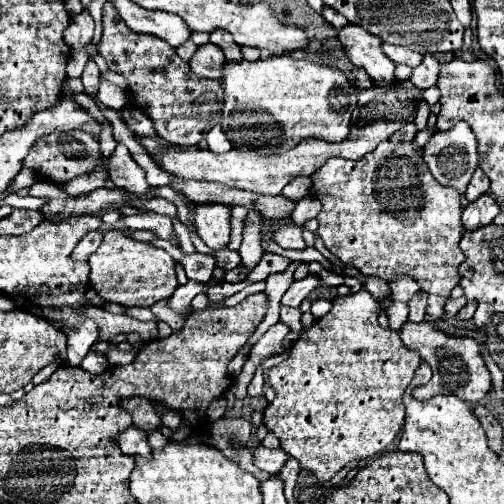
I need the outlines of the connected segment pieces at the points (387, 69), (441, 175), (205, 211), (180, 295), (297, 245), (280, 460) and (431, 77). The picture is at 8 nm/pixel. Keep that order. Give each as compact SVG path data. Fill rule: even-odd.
M350 24L338 30L338 40L342 42L350 62L364 68L374 86L392 86L396 82L396 64L384 56L380 36L374 36L368 30Z
M458 122L454 128L446 130L446 132L436 132L430 138L430 142L422 150L422 160L426 162L426 166L430 168L432 176L440 184L444 184L448 188L456 188L464 196L464 190L466 190L474 170L478 168L476 136L474 136L474 132L470 130L470 126L466 122Z
M224 204L196 206L196 234L212 250L226 248L230 242L230 214Z
M190 280L188 284L176 288L176 292L174 292L174 294L170 296L170 300L168 300L168 306L170 306L172 310L180 312L180 314L190 312L190 302L192 302L192 298L194 298L196 294L200 294L200 292L206 292L206 290L208 290L210 286L214 286L214 284L216 284L214 280L208 282L208 284L200 284L200 282Z
M274 222L272 238L286 250L306 250L302 228L294 222Z
M264 446L254 448L254 464L260 470L266 470L270 474L278 474L286 464L286 460L288 460L288 454L284 454L282 448L278 450L266 450Z
M430 54L430 56L424 56L422 64L416 66L414 72L412 72L412 78L410 78L412 84L414 84L416 88L420 88L420 90L426 90L426 88L430 88L430 86L436 86L438 68L440 68L440 64L438 64L438 60L436 60L432 54Z

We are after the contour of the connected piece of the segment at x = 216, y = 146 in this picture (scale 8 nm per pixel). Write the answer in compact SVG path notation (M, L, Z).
M220 126L212 128L212 130L208 132L206 140L208 140L208 146L212 148L212 152L216 152L216 154L224 154L224 152L232 150L232 144L228 142L228 138L224 136L224 132L222 132Z

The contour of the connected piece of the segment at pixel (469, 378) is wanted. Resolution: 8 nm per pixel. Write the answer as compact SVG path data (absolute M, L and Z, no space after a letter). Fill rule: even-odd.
M406 322L400 330L400 338L406 348L420 352L422 360L428 362L434 372L432 380L426 386L414 388L412 394L416 400L430 400L432 396L438 396L438 394L454 394L464 402L480 402L490 392L492 378L484 364L484 358L478 352L480 344L474 338L446 336L444 332L436 330L430 322L420 322L420 324Z

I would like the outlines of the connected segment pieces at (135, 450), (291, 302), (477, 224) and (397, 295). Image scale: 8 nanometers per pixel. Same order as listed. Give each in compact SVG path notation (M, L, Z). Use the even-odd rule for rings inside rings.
M130 426L116 438L118 448L128 456L152 456L152 448L146 440L146 434L136 426Z
M314 274L306 276L304 280L296 280L296 282L286 290L286 294L282 296L282 306L300 308L302 300L308 298L308 294L310 294L318 284L320 284L320 280L318 280L318 276L314 276Z
M484 194L478 200L470 202L462 212L462 222L466 230L476 230L482 226L488 226L500 212L500 206L494 202L492 196Z
M398 276L398 278L394 278L392 282L390 282L390 288L392 288L392 300L400 300L400 302L408 302L418 290L420 290L420 286L418 286L418 282L416 280L412 280L412 278L408 278L408 276Z

